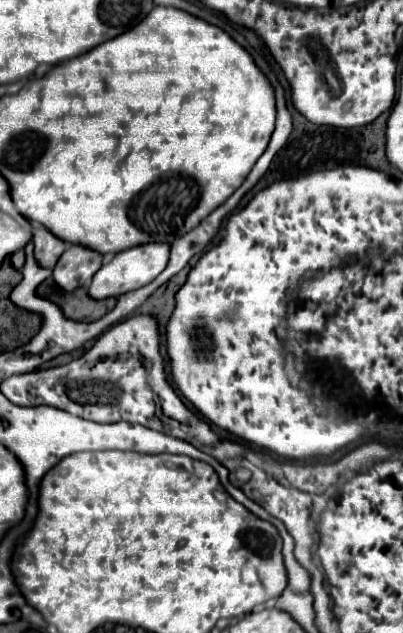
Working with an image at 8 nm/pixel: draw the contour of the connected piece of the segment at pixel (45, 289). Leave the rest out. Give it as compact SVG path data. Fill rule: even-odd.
M48 278L46 282L42 282L36 292L40 294L40 298L46 298L46 300L54 302L56 306L60 306L60 310L64 312L64 316L72 318L72 320L86 320L86 322L90 322L90 320L102 318L116 304L116 298L92 300L86 294L84 288L78 288L74 292L62 292L54 284L52 278Z

